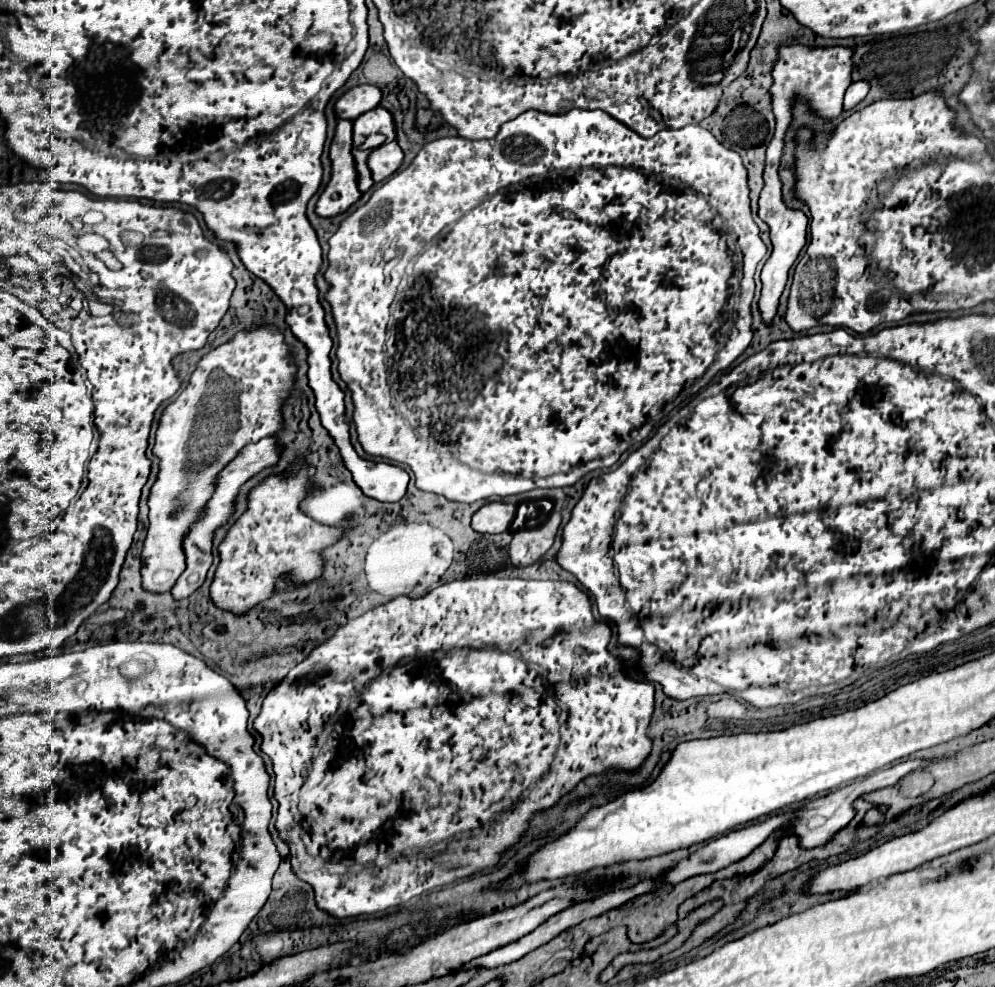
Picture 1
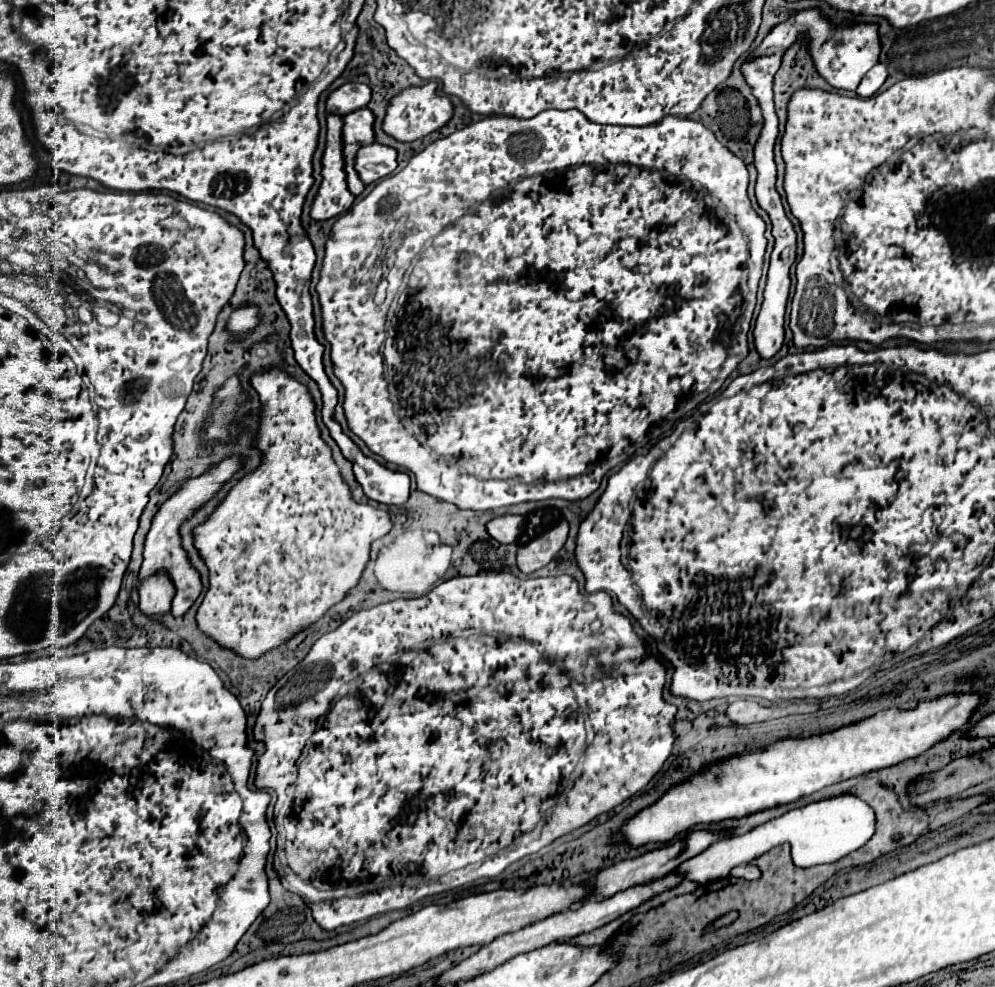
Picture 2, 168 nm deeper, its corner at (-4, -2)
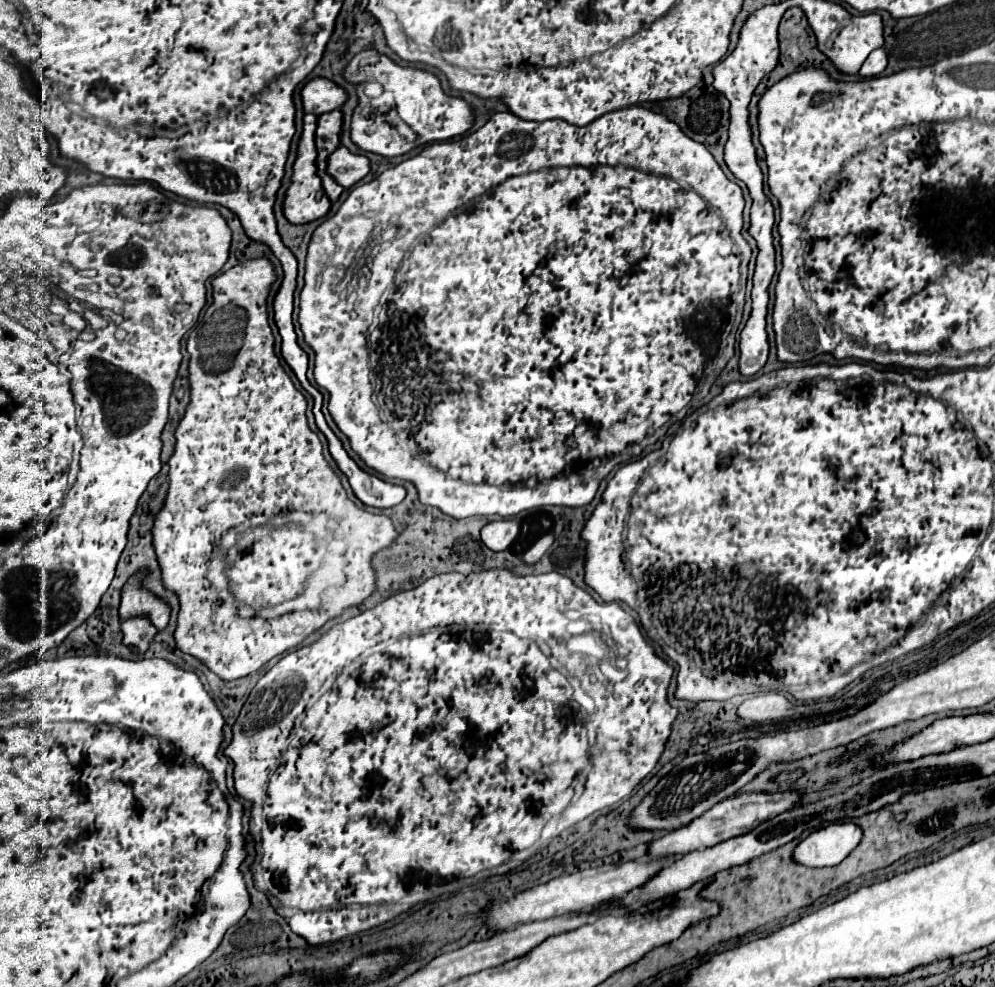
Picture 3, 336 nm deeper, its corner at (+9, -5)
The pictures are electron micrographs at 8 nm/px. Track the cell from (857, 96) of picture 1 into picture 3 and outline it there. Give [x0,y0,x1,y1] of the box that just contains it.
[860,47,888,77]

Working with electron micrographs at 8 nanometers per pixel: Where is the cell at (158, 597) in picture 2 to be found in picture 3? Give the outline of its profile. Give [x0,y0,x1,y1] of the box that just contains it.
[122,617,156,653]

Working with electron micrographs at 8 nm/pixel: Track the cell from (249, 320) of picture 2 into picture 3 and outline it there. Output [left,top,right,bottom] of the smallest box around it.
[152,257,398,681]

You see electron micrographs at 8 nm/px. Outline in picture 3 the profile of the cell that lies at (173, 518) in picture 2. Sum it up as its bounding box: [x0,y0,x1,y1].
[120,569,170,631]

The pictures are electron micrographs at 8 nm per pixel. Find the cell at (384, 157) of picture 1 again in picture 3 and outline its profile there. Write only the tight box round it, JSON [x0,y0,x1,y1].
[328,147,370,187]

